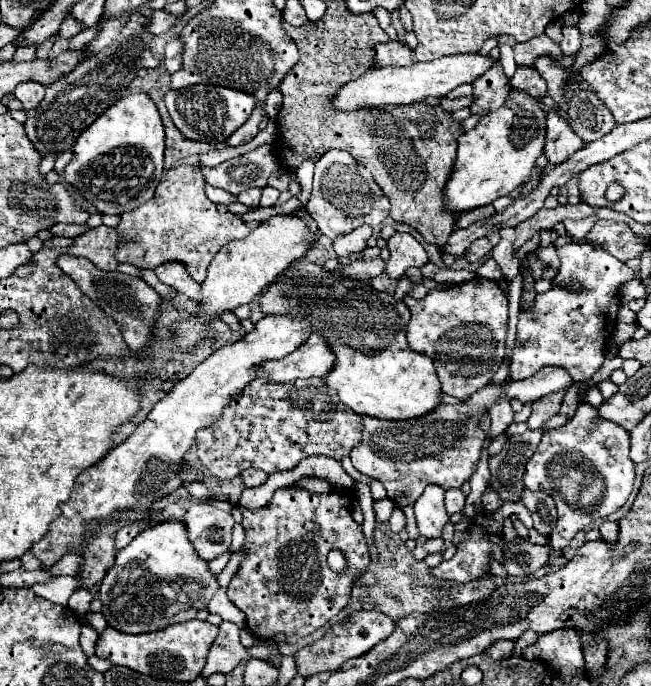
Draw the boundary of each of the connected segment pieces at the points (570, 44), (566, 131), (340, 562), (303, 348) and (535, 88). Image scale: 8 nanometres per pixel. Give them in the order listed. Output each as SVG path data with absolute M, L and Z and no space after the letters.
M564 27L562 33L564 33L562 43L560 43L562 53L564 55L576 55L578 49L580 49L580 31L578 31L578 27Z
M560 107L556 111L550 111L548 123L546 123L546 147L544 147L544 155L546 155L548 163L560 165L568 157L572 157L574 151L578 151L582 147L584 147L582 139L578 139L578 135L574 135L574 131L570 131L568 123L562 117Z
M332 550L328 554L327 562L329 567L338 573L343 572L347 568L346 558L339 550Z
M310 335L306 343L302 343L296 351L288 353L282 359L264 361L262 367L254 367L258 377L268 377L274 383L286 383L292 379L306 377L322 377L334 365L334 355L330 355L330 347L326 347L320 335Z
M518 67L514 73L514 87L528 91L532 97L548 95L546 81L540 77L540 73L534 67Z

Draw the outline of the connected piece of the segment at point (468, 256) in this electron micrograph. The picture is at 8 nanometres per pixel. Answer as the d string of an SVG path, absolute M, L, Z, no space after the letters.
M482 237L482 239L478 239L476 243L472 243L472 247L464 253L464 259L470 261L470 263L476 263L476 261L482 261L490 251L492 251L490 241L488 241L486 237Z

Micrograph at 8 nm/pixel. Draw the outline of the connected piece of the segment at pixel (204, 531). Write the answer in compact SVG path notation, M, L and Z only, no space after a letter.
M206 501L192 505L182 521L188 527L194 549L206 561L212 561L214 557L224 553L232 543L234 517Z

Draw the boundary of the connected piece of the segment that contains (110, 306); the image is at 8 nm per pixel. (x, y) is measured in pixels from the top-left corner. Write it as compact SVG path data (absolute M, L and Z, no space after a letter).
M62 255L58 259L58 267L76 283L76 287L82 293L86 293L106 315L110 315L120 325L124 341L128 343L128 347L136 355L140 355L140 351L146 347L146 341L150 337L150 327L152 327L152 323L156 319L154 315L158 311L160 295L148 283L144 283L140 277L124 275L120 271L102 271L102 269L98 269L94 263L90 263L86 259Z

